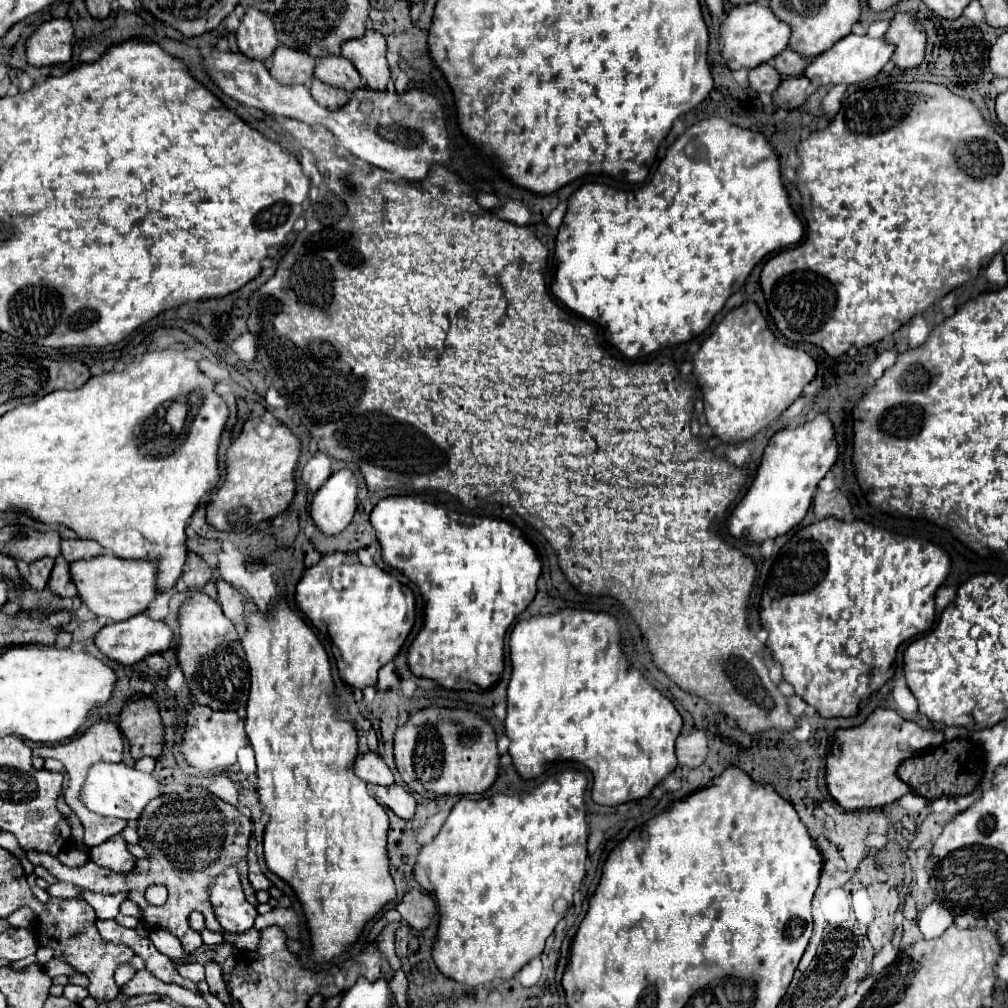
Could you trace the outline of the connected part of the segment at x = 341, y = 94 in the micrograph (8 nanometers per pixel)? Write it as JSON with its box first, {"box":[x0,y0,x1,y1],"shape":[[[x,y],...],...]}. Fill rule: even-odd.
{"box":[310,80,348,108],"shape":[[[312,80],[310,92],[312,92],[314,100],[318,104],[322,104],[324,108],[340,108],[348,100],[348,94],[344,90],[332,88],[332,86],[328,86],[328,84],[320,82],[320,80]]]}

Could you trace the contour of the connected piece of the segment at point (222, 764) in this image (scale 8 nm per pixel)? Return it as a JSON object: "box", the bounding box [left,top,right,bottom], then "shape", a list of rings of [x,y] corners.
{"box":[180,704,248,774],"shape":[[[188,704],[186,730],[184,730],[180,752],[192,768],[196,768],[202,774],[228,772],[238,762],[236,752],[246,744],[248,744],[248,738],[244,732],[244,720],[236,712],[224,712],[224,710],[198,706],[198,704]]]}

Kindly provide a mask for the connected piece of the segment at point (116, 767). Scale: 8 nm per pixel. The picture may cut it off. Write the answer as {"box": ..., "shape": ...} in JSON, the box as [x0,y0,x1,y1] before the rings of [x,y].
{"box":[82,762,160,820],"shape":[[[122,762],[118,764],[94,764],[90,766],[90,772],[86,776],[86,784],[82,786],[82,804],[100,816],[110,818],[122,818],[122,820],[138,820],[148,800],[160,796],[160,782],[152,778],[152,774],[138,772]]]}

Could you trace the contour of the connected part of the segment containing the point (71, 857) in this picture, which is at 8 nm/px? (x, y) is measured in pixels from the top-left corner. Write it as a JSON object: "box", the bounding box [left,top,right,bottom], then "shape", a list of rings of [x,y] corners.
{"box":[57,849,89,868],"shape":[[[72,849],[69,851],[61,851],[57,855],[57,858],[64,865],[72,868],[79,867],[89,860],[89,856],[86,855],[86,853],[77,849]]]}

